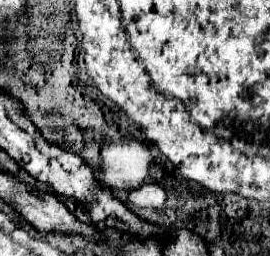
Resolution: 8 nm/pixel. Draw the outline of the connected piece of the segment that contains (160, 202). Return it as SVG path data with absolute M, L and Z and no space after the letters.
M143 184L127 194L127 204L131 208L155 208L163 210L167 204L167 192L159 184Z

